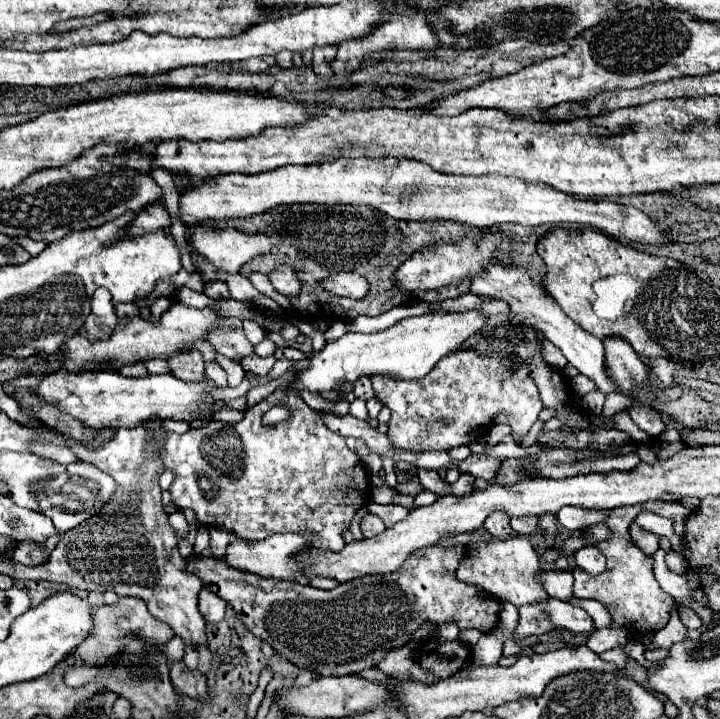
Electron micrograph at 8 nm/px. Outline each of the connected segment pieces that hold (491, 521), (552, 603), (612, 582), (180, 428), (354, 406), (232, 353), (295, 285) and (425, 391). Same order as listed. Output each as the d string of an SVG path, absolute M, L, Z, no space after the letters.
M496 512L496 516L490 516L484 524L486 532L490 536L496 536L496 538L508 538L512 534L512 528L510 528L510 520L508 516L500 516L500 512Z
M544 600L518 608L518 626L512 636L504 640L504 656L520 653L520 642L528 636L546 634L552 628L566 628L570 632L592 632L592 618L582 610L562 600Z
M668 502L668 504L636 504L630 508L616 508L610 510L610 518L604 522L606 526L612 528L614 536L606 542L594 544L596 548L604 550L606 556L606 572L600 576L588 576L586 572L580 572L578 568L572 572L574 574L574 596L576 598L588 598L588 600L598 600L600 604L604 604L604 608L610 612L610 626L618 626L618 628L628 628L632 633L642 634L643 632L658 632L660 628L664 628L670 620L670 612L676 606L674 598L668 596L656 582L654 578L654 558L644 554L640 548L634 548L634 544L630 542L630 522L640 514L640 510L652 510L656 514L668 516L668 518L676 518L684 520L690 510L686 506L682 506L680 502Z
M166 418L166 420L162 420L162 427L166 428L166 431L178 432L178 434L182 434L182 432L187 432L190 429L190 423Z
M356 398L350 404L349 413L352 414L354 417L366 422L369 418L366 408L366 401Z
M224 318L216 328L208 332L204 338L214 346L214 350L230 360L234 358L246 358L254 354L254 346L246 340L242 332L242 320L238 318Z
M290 266L276 268L276 272L272 272L268 278L274 288L284 296L294 296L296 292L300 292L300 280L296 278L296 272Z
M458 350L452 352L452 356L446 356L436 364L428 376L420 380L396 380L392 376L372 376L374 392L378 400L390 408L392 416L388 422L388 440L392 448L396 450L408 450L408 452L426 452L426 450L450 450L454 446L472 446L472 442L478 440L494 422L494 416L506 414L508 424L510 424L510 436L514 438L516 446L524 446L524 436L530 432L532 424L538 420L540 410L544 408L538 388L530 376L530 368L522 360L512 360L504 358L498 362L494 356L480 356L478 352L472 350Z

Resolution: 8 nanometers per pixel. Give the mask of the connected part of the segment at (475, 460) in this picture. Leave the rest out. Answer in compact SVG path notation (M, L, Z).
M470 454L462 464L462 472L472 472L478 478L484 478L488 482L494 482L502 468L502 460L496 456L486 456L486 454Z

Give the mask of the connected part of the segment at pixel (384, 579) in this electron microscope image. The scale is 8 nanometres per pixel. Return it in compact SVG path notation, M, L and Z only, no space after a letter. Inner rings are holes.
M464 546L420 548L412 552L406 558L406 562L388 576L372 574L372 576L356 578L328 592L312 588L308 584L262 578L246 570L228 566L226 562L212 560L210 556L198 556L198 554L192 554L186 558L186 570L198 576L208 590L222 596L222 600L230 602L238 618L246 624L246 628L252 634L256 634L260 640L268 642L278 654L284 654L292 664L296 664L298 668L308 668L310 672L318 672L320 676L344 676L344 674L356 674L366 668L374 668L386 656L388 650L402 648L404 644L408 644L410 634L428 620L436 624L454 620L460 630L476 628L480 632L488 632L496 624L498 612L500 612L500 600L496 600L494 596L488 596L484 590L476 586L464 584L454 578L460 556L464 556Z

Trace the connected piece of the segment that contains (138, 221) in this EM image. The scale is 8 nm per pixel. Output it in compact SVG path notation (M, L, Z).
M152 202L152 204L146 204L140 212L136 212L136 216L120 232L120 238L122 236L142 236L146 232L156 232L160 228L170 228L170 226L172 226L172 218L166 206L162 202Z

